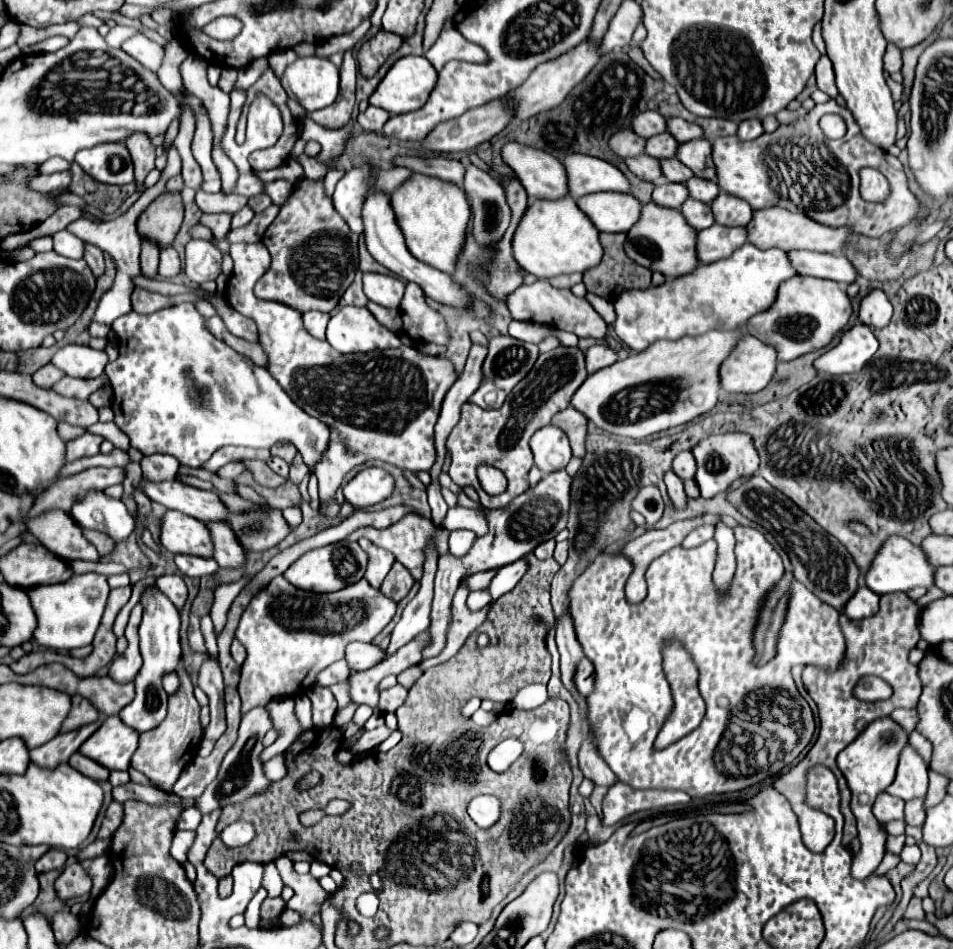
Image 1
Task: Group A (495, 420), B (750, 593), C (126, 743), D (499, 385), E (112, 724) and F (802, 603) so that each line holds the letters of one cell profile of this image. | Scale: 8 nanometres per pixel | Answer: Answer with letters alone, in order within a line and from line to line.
A
B F
C E
D

